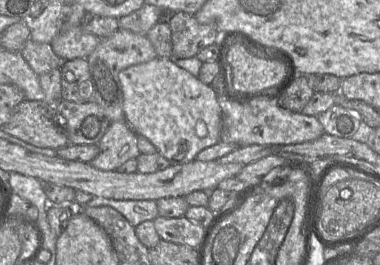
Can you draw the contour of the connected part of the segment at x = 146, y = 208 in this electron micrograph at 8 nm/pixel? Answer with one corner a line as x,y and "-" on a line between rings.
94,197
84,206
78,205
76,202
75,205
76,212
83,212
83,207
109,206
121,213
133,227
159,216
156,200
118,200

